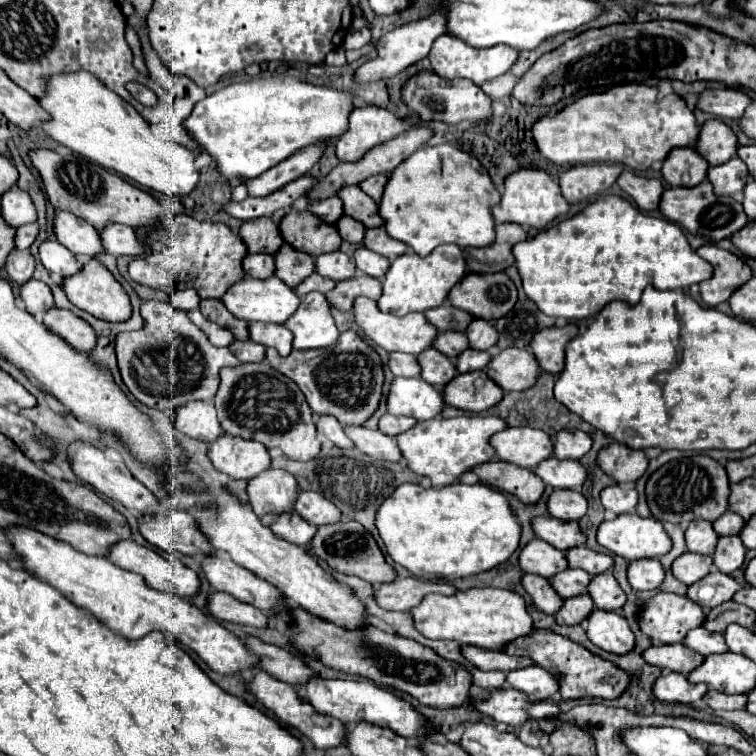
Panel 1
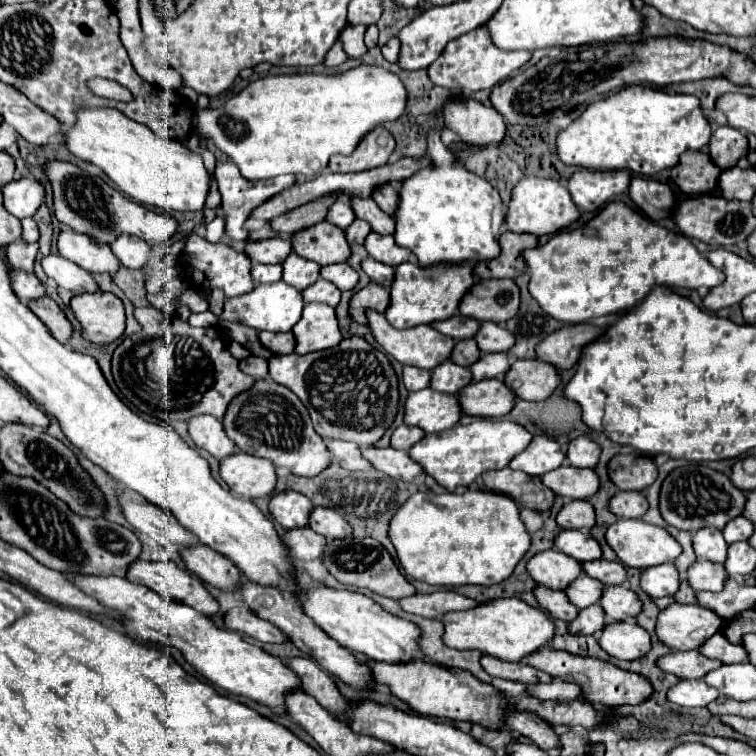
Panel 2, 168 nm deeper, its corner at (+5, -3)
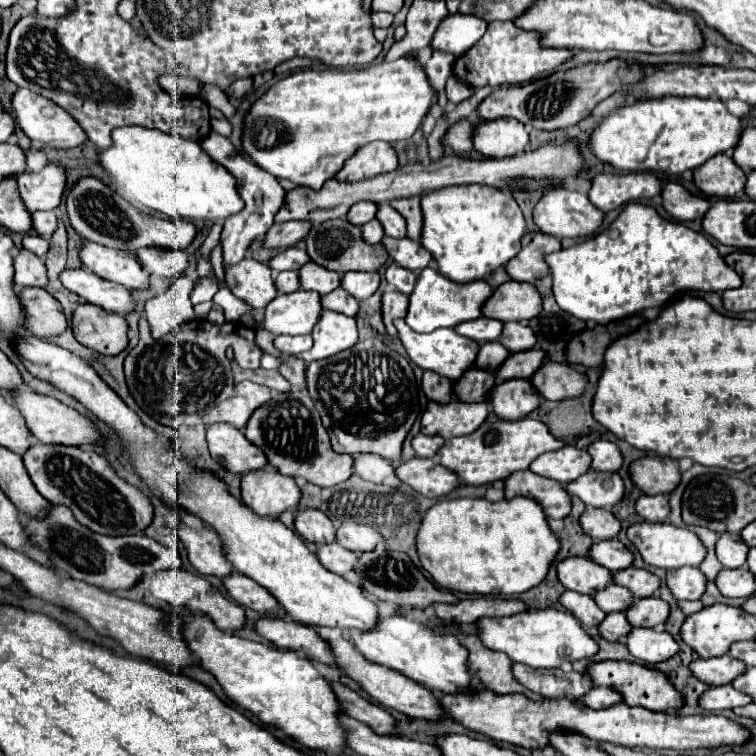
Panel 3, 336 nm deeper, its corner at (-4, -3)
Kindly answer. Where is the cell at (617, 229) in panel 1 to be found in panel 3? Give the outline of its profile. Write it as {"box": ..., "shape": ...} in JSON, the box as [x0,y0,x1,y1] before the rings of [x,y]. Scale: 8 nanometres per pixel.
{"box":[546,202,742,324],"shape":[[[638,202],[626,204],[620,216],[616,218],[616,222],[612,222],[612,226],[602,234],[588,238],[572,248],[548,254],[546,262],[552,272],[554,280],[552,290],[558,306],[576,318],[594,324],[608,324],[646,308],[662,308],[670,304],[676,298],[676,294],[682,296],[686,292],[698,292],[698,290],[720,292],[720,290],[740,288],[742,284],[738,272],[726,264],[726,260],[718,254],[718,250],[710,244],[710,240],[704,234],[686,228],[684,224],[666,220],[652,206]]]}

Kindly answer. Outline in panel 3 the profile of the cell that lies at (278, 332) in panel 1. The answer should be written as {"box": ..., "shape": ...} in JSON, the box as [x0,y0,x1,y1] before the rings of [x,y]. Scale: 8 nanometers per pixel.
{"box":[274,336,312,356],"shape":[[[276,336],[274,346],[290,356],[298,356],[312,348],[312,336]]]}

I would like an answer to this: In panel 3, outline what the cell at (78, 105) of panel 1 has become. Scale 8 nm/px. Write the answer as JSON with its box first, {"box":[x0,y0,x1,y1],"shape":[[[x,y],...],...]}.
{"box":[100,126,244,222],"shape":[[[124,126],[112,132],[112,146],[100,152],[102,166],[112,172],[112,178],[124,188],[124,196],[138,208],[150,208],[176,220],[212,220],[224,222],[228,216],[238,214],[244,208],[244,200],[238,194],[236,178],[220,164],[216,164],[208,152],[194,140],[184,140],[160,130],[148,130],[140,126]]]}

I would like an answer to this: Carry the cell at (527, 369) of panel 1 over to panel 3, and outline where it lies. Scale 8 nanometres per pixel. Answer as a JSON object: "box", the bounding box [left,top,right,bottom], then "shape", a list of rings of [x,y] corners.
{"box":[532,362,588,400],"shape":[[[544,362],[542,368],[532,376],[532,384],[546,400],[568,400],[582,396],[588,376],[580,374],[570,364]]]}

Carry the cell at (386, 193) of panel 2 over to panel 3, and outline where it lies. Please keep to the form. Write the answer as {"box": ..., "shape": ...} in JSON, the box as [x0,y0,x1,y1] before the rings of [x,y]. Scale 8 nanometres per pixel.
{"box":[390,196,424,240],"shape":[[[420,196],[392,200],[390,206],[396,208],[400,214],[404,214],[404,218],[408,222],[408,238],[420,240],[420,228],[422,228],[422,222],[424,222],[422,208],[420,208]]]}

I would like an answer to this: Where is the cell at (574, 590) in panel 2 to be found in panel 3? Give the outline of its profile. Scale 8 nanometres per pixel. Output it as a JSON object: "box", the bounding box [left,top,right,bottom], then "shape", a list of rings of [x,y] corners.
{"box":[594,584,634,612],"shape":[[[610,584],[608,588],[596,592],[594,596],[596,604],[600,608],[604,608],[604,612],[624,612],[634,604],[634,596],[628,588],[618,586],[618,584]]]}

